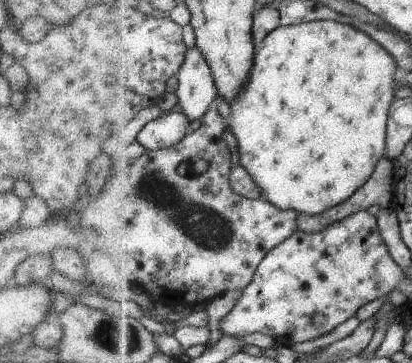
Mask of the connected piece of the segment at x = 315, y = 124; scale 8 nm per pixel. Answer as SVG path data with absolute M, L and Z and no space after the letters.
M315 20L293 25L281 25L267 39L257 52L255 69L251 73L251 81L245 87L245 91L237 97L233 103L232 116L229 118L231 132L239 137L240 151L243 153L243 165L249 169L249 173L255 177L257 185L263 189L264 199L277 205L279 209L295 209L299 213L307 215L321 215L348 199L355 196L365 184L372 179L371 173L377 165L377 161L385 153L385 127L387 127L387 115L389 115L389 105L393 101L393 91L395 91L395 60L379 43L369 39L363 31L347 25L347 23L335 23L335 21Z

